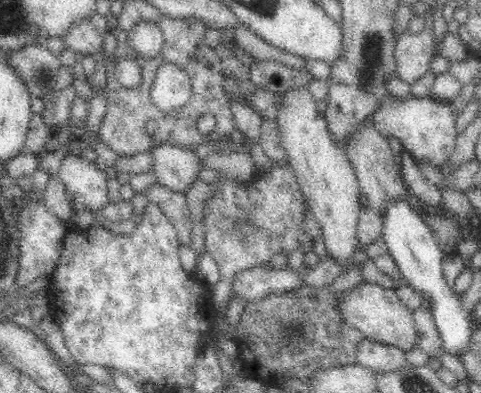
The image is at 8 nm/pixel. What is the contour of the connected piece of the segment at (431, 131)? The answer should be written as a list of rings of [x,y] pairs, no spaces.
[[[390,95],[380,98],[376,106],[372,121],[386,140],[396,138],[402,143],[403,150],[409,152],[417,161],[423,160],[435,167],[448,160],[450,152],[454,151],[457,131],[454,129],[455,115],[448,103],[438,103],[430,97],[410,97],[405,101],[398,101]]]

